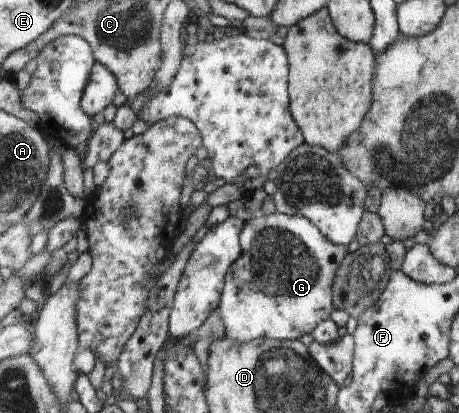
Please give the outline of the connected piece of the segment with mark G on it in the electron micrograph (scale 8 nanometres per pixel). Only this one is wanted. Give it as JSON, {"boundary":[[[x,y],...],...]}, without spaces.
{"boundary":[[[272,213],[270,215],[260,215],[260,217],[254,217],[244,223],[244,231],[242,231],[242,247],[243,257],[236,261],[232,266],[230,273],[228,273],[226,288],[223,293],[223,299],[221,306],[219,307],[222,317],[227,327],[227,337],[238,341],[238,343],[248,343],[248,341],[254,341],[254,339],[272,338],[274,340],[296,340],[300,335],[306,335],[306,333],[312,333],[312,330],[319,325],[320,322],[327,320],[334,311],[334,282],[336,281],[336,272],[342,268],[343,260],[347,257],[347,254],[353,247],[344,247],[341,245],[332,245],[323,232],[320,231],[316,224],[313,224],[311,220],[302,217],[302,215],[287,216],[283,213]]]}

